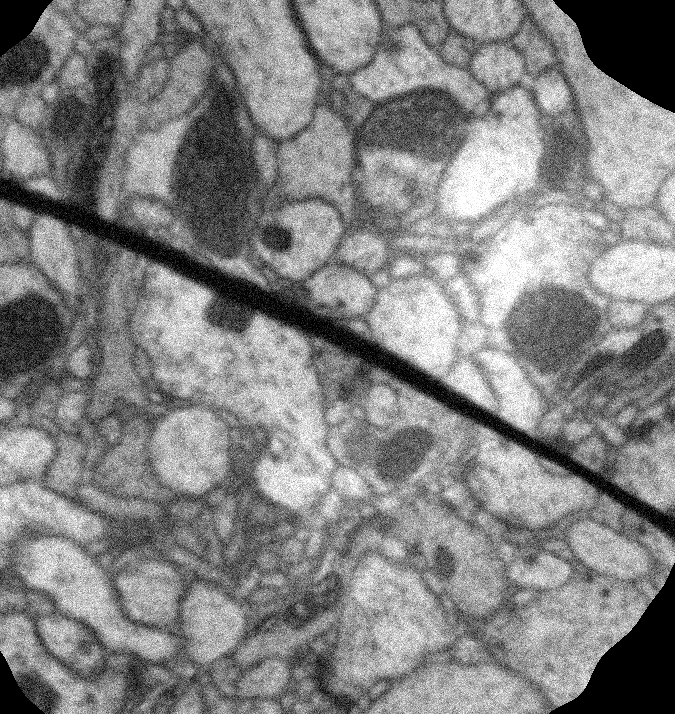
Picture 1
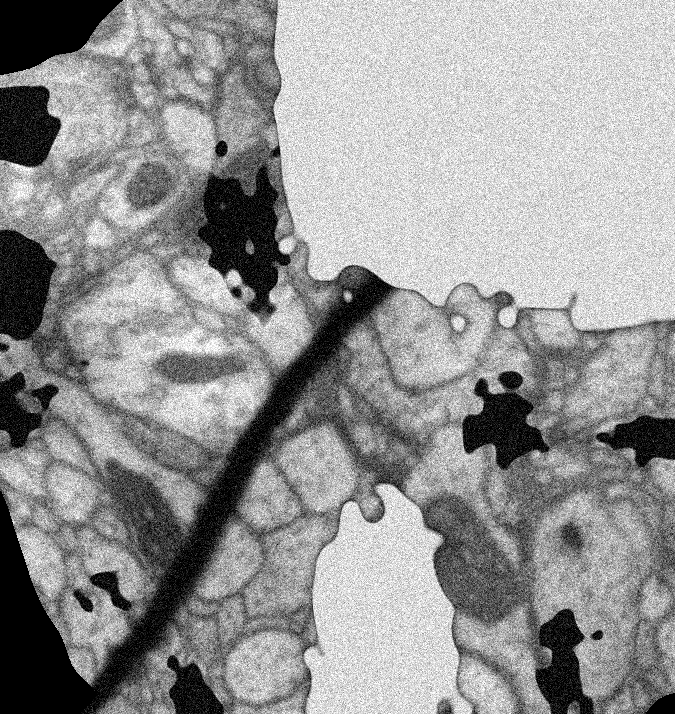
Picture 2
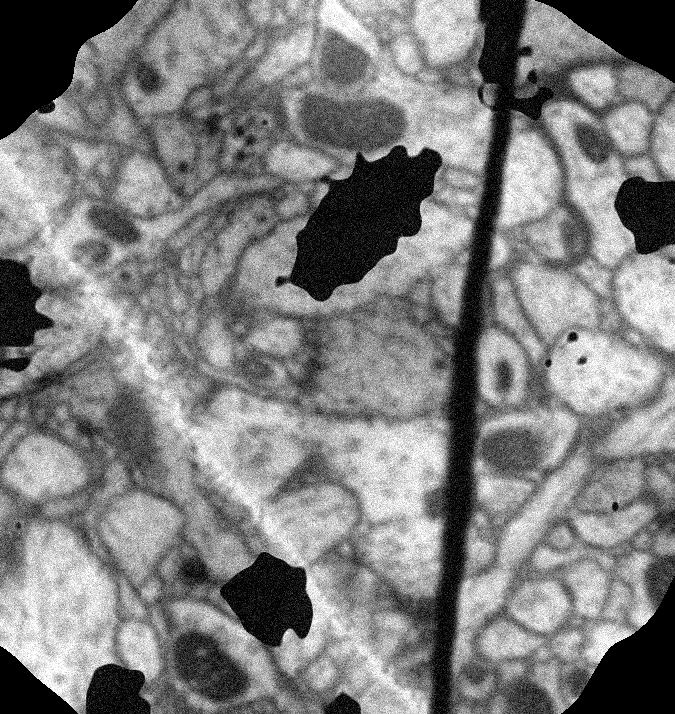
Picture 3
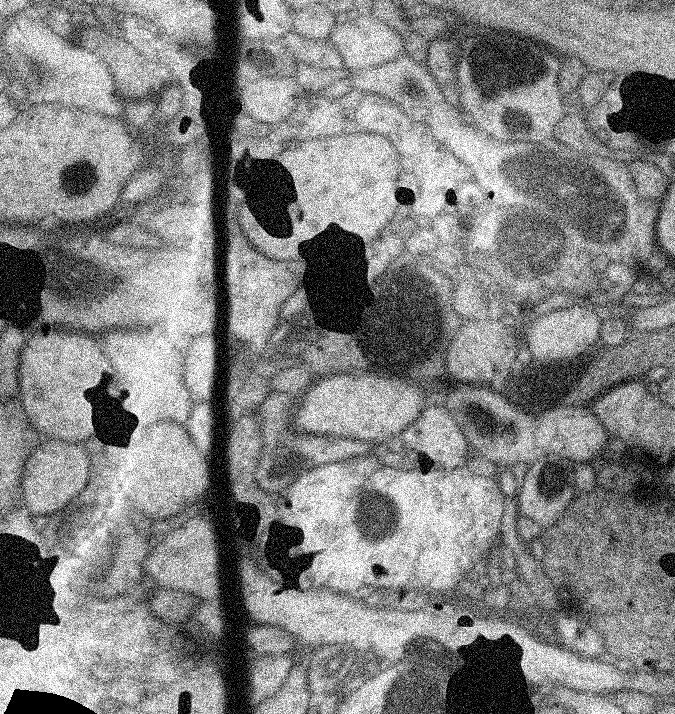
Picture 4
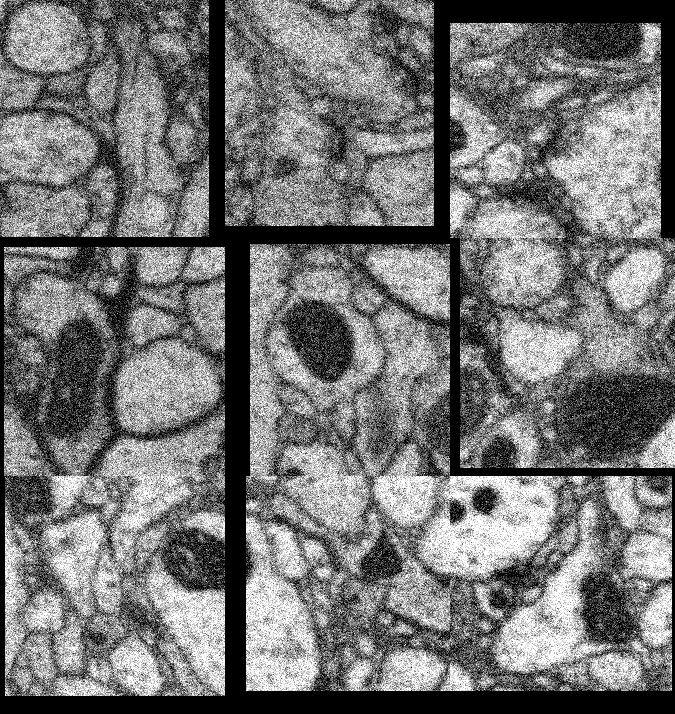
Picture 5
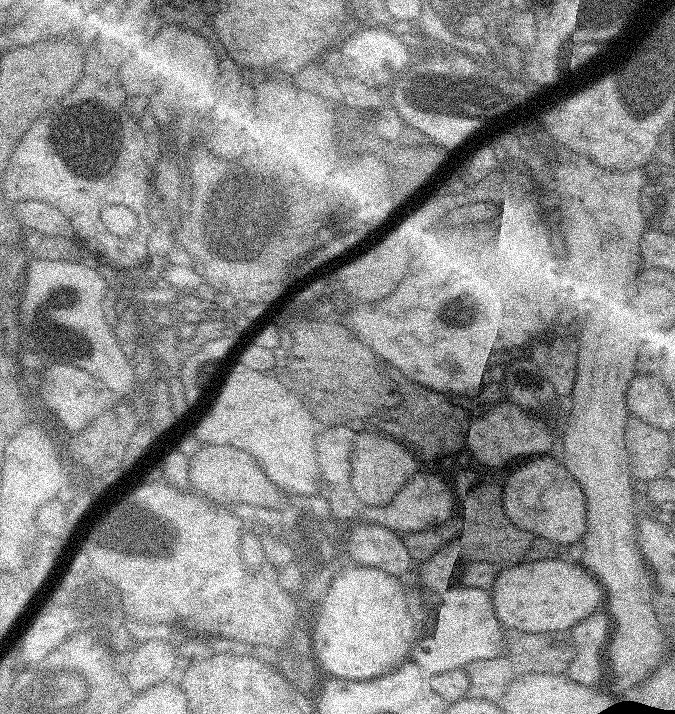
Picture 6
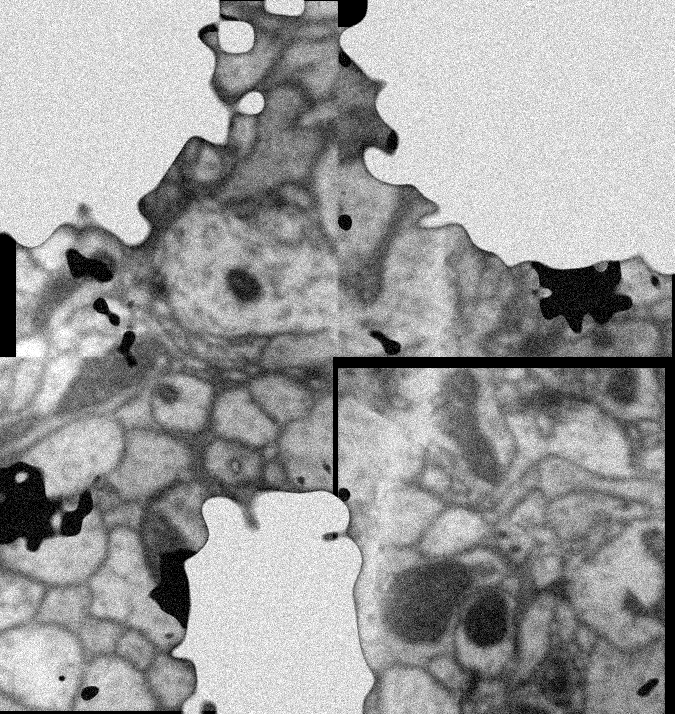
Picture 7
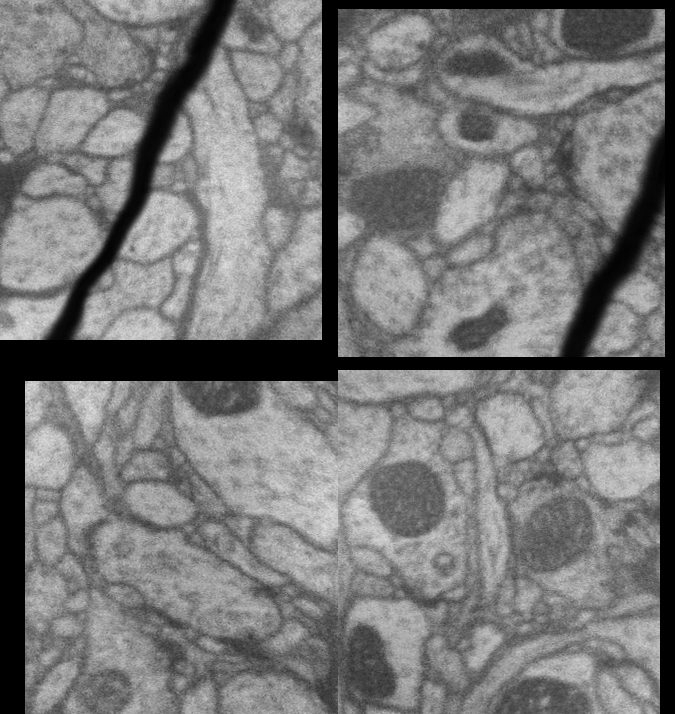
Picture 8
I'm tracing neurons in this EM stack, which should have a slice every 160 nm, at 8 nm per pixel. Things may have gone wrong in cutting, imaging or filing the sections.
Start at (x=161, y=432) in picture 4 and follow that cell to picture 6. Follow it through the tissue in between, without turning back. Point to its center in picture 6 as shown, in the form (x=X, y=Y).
(x=545, y=498)

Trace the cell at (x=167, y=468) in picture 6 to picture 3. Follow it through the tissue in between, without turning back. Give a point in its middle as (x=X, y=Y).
(x=98, y=237)

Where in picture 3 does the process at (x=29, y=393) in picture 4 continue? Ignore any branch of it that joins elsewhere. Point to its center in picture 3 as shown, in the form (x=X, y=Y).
(x=513, y=181)

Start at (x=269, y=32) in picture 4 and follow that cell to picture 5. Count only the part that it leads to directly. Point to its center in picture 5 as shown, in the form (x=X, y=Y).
(x=335, y=53)

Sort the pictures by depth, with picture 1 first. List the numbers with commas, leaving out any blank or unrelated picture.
1, 7, 3, 6, 8, 5, 2, 4

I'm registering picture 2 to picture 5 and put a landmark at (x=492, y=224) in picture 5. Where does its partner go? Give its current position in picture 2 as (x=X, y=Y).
(x=139, y=296)

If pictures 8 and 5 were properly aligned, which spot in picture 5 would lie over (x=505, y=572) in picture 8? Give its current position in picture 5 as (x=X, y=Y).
(x=415, y=440)

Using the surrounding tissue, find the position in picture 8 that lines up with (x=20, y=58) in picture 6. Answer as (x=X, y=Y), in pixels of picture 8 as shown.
(x=340, y=410)

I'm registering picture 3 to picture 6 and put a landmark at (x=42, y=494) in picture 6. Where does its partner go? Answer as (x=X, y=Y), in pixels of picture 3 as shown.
(x=183, y=89)

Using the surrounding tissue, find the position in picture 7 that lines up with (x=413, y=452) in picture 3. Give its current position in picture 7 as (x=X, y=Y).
(x=289, y=300)

